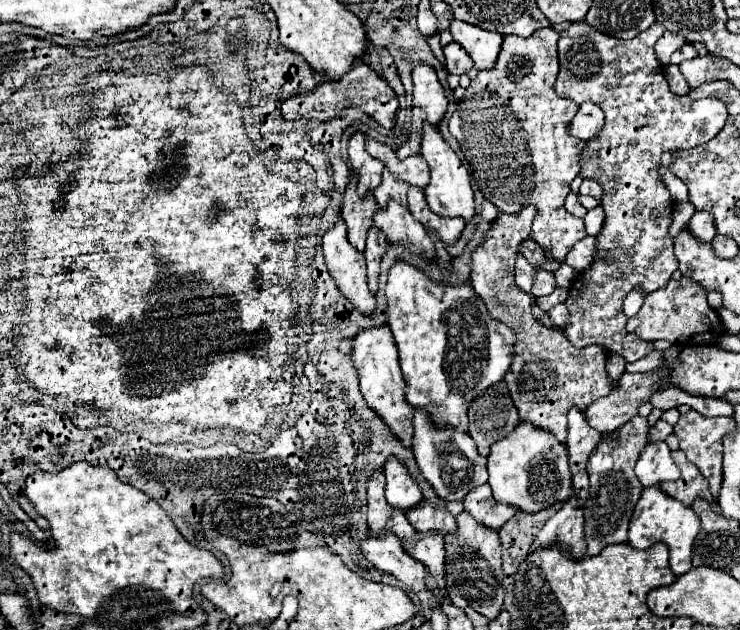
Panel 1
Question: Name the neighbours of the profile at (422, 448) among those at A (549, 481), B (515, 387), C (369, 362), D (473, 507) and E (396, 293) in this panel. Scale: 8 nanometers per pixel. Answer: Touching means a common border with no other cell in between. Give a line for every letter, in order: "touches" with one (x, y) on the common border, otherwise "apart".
A: touches (487, 469)
B: apart
C: touches (413, 429)
D: touches (473, 489)
E: touches (440, 427)

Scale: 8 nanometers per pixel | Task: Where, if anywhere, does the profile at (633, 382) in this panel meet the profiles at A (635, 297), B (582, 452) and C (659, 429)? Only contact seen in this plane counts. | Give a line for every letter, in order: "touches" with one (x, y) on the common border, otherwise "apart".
A: apart
B: touches (591, 425)
C: apart

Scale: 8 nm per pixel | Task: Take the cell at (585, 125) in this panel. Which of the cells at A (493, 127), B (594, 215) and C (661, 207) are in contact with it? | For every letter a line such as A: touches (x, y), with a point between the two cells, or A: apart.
A: touches (569, 125)
B: apart
C: touches (603, 114)

